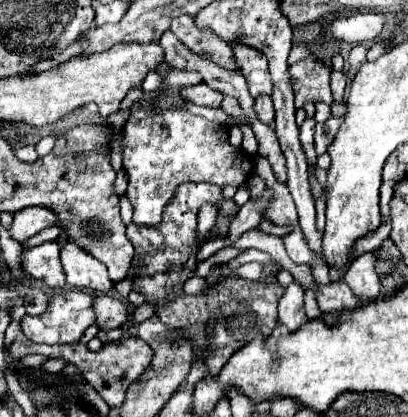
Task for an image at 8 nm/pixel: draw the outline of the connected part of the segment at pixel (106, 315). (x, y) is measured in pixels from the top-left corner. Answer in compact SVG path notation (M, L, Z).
M98 295L94 299L96 323L100 329L120 327L128 321L128 307L120 297L114 295Z

